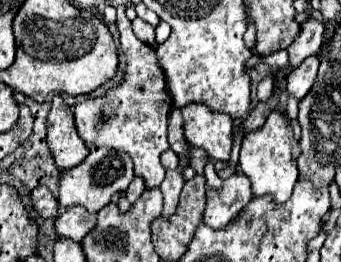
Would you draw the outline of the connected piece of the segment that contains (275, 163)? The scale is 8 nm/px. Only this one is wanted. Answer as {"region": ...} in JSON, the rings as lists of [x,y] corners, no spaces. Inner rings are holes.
{"region":[[[272,112],[260,130],[248,132],[244,136],[238,166],[250,178],[254,196],[272,194],[276,202],[286,202],[298,180],[298,156],[300,156],[300,148],[292,134],[290,120],[284,118],[280,112]]]}

